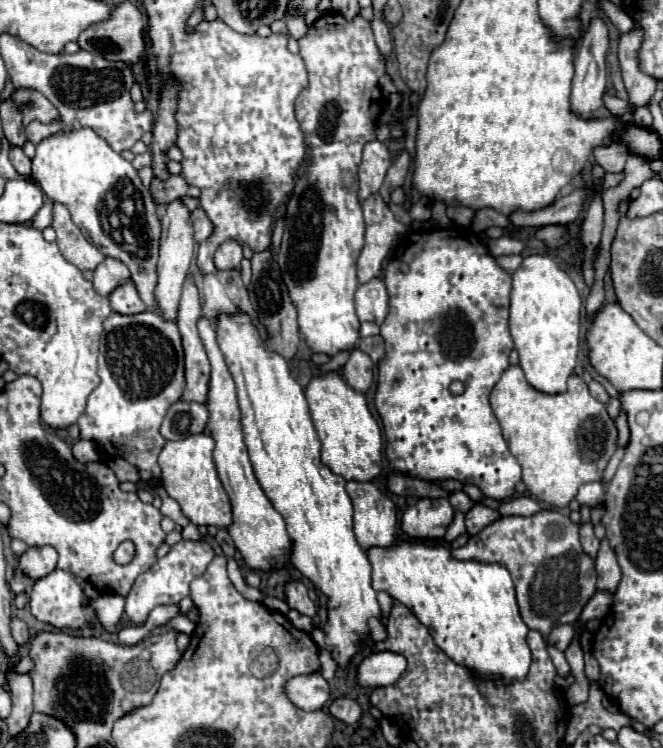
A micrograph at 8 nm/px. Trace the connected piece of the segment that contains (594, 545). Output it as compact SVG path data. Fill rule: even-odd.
M581 524L581 546L583 546L583 550L585 550L591 558L597 556L599 540L597 540L595 534L593 534L593 524Z

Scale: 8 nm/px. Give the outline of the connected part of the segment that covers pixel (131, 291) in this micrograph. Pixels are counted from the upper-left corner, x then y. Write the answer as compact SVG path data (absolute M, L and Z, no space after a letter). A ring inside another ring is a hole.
M125 282L119 288L115 288L109 296L109 302L111 302L113 312L119 312L119 314L139 314L139 312L149 310L139 298L137 288L131 282Z

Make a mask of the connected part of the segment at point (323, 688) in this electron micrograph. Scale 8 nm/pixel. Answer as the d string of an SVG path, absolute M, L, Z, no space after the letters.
M305 674L287 682L287 696L301 710L321 710L331 694L329 684L321 674Z

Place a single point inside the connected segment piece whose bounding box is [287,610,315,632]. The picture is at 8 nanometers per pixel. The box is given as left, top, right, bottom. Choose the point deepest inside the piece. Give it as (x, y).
(298, 620)

